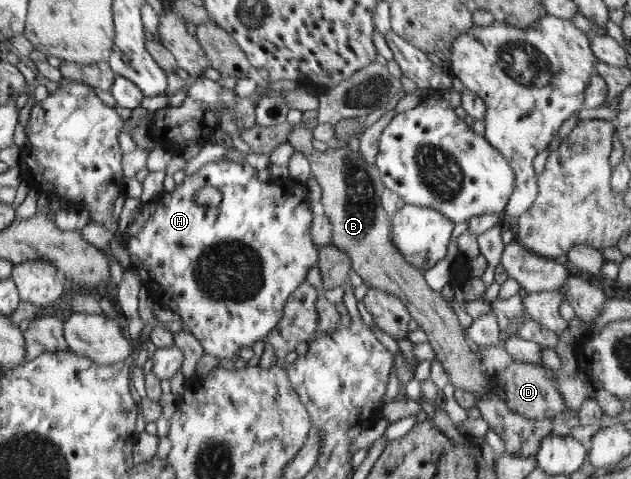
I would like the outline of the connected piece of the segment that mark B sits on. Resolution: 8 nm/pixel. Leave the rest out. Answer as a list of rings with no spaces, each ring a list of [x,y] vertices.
[[[333,144],[323,152],[313,151],[313,154],[308,156],[308,162],[312,170],[311,175],[321,186],[321,202],[332,226],[332,244],[349,255],[352,262],[352,271],[357,273],[369,287],[387,291],[401,299],[401,302],[411,313],[411,318],[416,320],[418,326],[426,332],[428,343],[433,347],[436,358],[443,364],[445,372],[449,374],[450,384],[455,389],[475,393],[477,400],[491,392],[492,387],[489,384],[493,384],[493,382],[483,375],[479,356],[471,351],[451,303],[448,303],[440,292],[433,291],[427,285],[424,272],[408,263],[401,251],[398,251],[396,244],[392,242],[391,216],[382,207],[382,192],[385,186],[381,180],[379,167],[375,163],[368,164],[359,151],[353,151],[347,147],[341,149]]]

